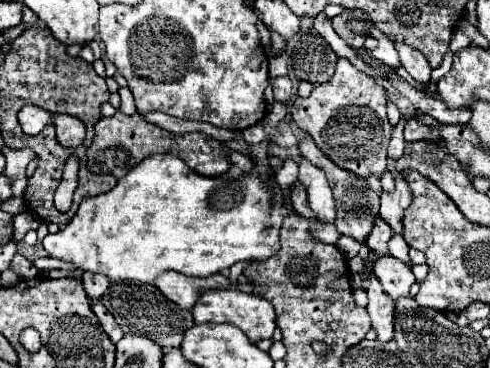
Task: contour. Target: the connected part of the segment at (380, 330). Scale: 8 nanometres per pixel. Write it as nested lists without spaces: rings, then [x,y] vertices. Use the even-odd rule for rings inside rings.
[[[367,274],[367,312],[371,316],[371,330],[375,330],[379,342],[389,342],[393,340],[393,310],[395,310],[395,300],[383,292],[381,284],[373,274]]]

